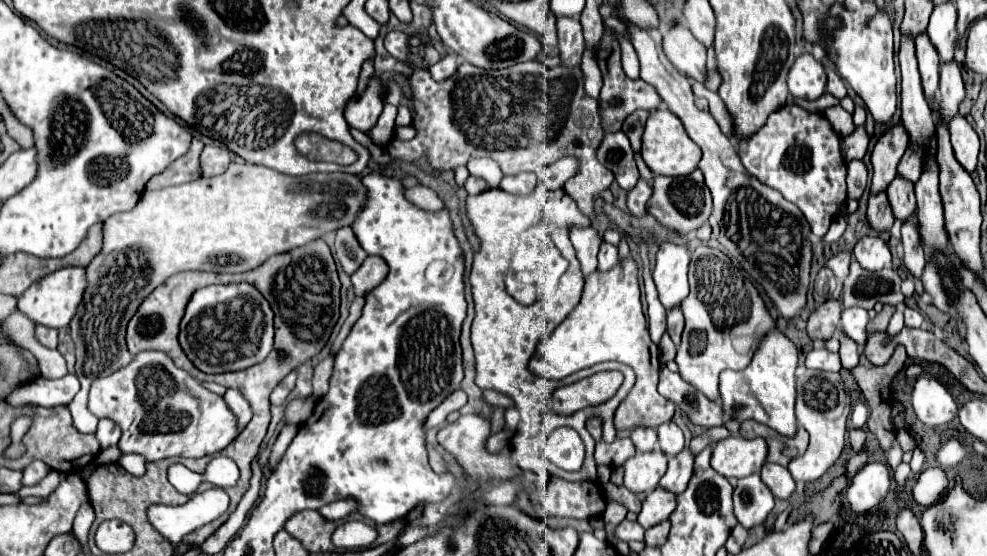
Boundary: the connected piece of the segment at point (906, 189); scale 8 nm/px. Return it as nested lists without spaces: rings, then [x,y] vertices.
[[[895,178],[893,184],[889,184],[887,188],[887,198],[897,220],[905,222],[915,212],[915,190],[911,182]]]

